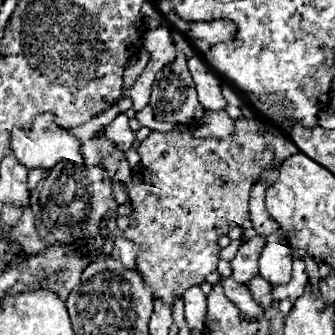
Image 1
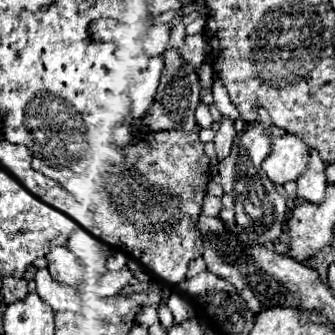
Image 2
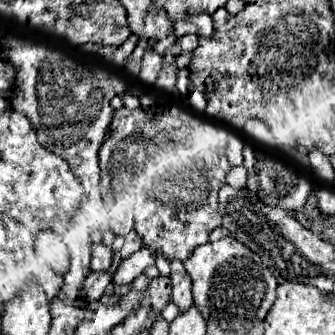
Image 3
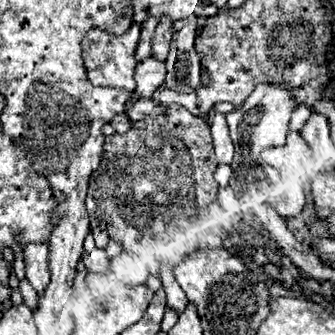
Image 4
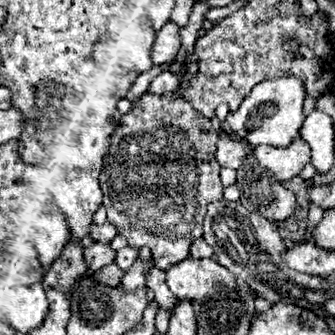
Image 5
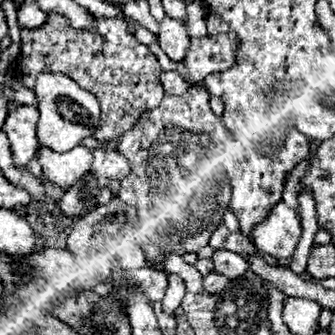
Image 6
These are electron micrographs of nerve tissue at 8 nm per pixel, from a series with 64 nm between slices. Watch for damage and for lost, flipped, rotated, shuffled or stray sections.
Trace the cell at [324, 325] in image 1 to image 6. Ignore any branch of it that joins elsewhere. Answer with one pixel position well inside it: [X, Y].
[303, 316]

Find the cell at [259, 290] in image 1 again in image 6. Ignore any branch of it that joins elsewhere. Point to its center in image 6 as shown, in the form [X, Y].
[213, 283]

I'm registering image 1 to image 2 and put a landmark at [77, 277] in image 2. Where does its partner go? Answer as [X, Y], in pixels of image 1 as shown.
[266, 267]

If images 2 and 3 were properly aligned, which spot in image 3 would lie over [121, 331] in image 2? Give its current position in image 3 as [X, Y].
[125, 326]

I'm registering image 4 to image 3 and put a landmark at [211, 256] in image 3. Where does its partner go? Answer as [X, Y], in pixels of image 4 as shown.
[205, 269]

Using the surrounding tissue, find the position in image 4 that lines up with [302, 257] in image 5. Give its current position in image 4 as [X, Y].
[309, 250]

